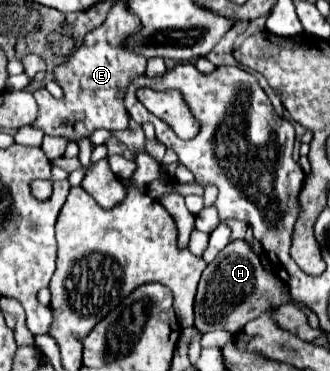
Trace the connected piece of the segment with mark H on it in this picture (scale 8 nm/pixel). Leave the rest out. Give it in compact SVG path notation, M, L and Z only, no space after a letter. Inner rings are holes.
M245 240L231 242L203 270L195 296L195 328L199 332L229 330L231 334L235 334L247 322L255 320L255 316L265 312L269 306L281 306L291 302L291 298L283 294L279 286L279 278L263 270L259 256L251 252Z

